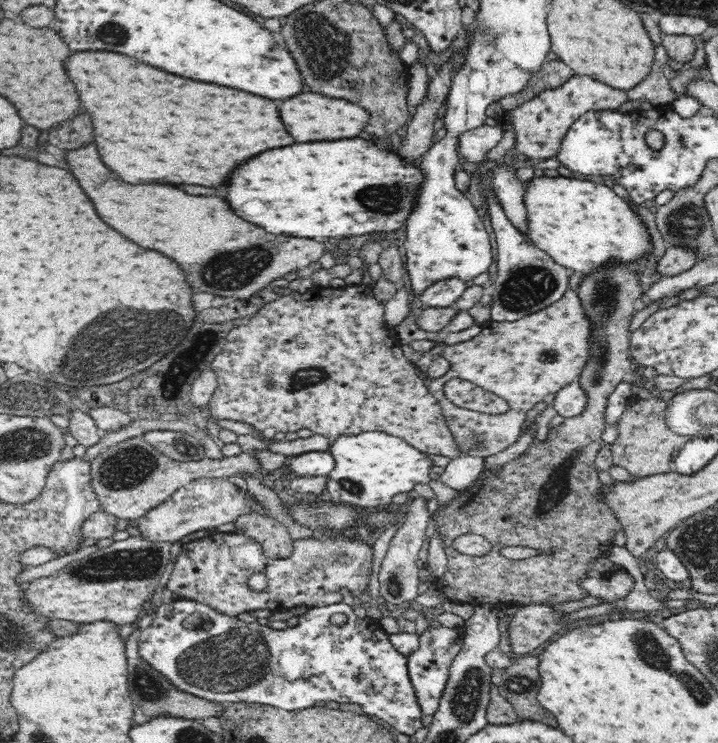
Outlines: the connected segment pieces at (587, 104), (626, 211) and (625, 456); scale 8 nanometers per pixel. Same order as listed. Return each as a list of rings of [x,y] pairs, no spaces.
[[[575,74],[572,78],[568,78],[568,80],[558,86],[558,88],[554,88],[554,90],[544,90],[544,92],[540,92],[538,96],[534,96],[532,100],[520,104],[518,108],[514,108],[514,110],[510,110],[510,112],[505,112],[503,117],[499,120],[502,121],[504,117],[510,117],[513,126],[512,132],[516,134],[516,150],[522,152],[522,154],[525,154],[531,160],[538,161],[552,158],[552,156],[560,150],[561,142],[568,132],[568,129],[582,116],[582,114],[586,114],[586,112],[590,112],[590,110],[615,110],[621,104],[624,104],[626,100],[627,94],[624,91],[612,88],[590,76]]]
[[[533,177],[525,186],[523,204],[527,214],[528,239],[532,240],[539,250],[546,252],[553,260],[564,266],[570,272],[580,273],[582,278],[592,274],[594,270],[600,270],[606,264],[612,264],[614,260],[626,264],[634,262],[642,256],[650,256],[653,252],[653,244],[648,229],[640,215],[637,216],[620,198],[610,185],[596,184],[588,180],[580,180],[575,177]]]
[[[660,398],[630,400],[626,410],[617,421],[618,436],[611,446],[613,464],[625,468],[632,477],[645,477],[670,471],[670,462],[690,436],[672,432],[665,421],[666,401]]]

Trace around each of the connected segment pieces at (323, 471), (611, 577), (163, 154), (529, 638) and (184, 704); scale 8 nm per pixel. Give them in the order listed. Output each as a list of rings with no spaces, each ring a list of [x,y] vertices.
[[[305,452],[298,456],[286,457],[285,465],[290,476],[327,476],[334,468],[334,458],[326,452]]]
[[[623,567],[611,573],[604,573],[599,579],[584,577],[584,580],[578,582],[587,595],[603,598],[604,602],[624,598],[633,589],[633,584],[630,573]]]
[[[72,52],[66,60],[66,72],[76,84],[80,102],[88,110],[94,124],[94,142],[102,162],[128,184],[200,184],[220,186],[240,162],[276,146],[290,146],[294,138],[286,134],[278,120],[278,110],[272,100],[210,86],[166,74],[164,70],[146,66],[138,60],[116,52]]]
[[[555,604],[521,605],[510,617],[508,642],[511,652],[529,654],[534,649],[542,649],[554,634],[562,634],[568,629],[568,623],[560,621],[566,614],[554,613]]]
[[[134,630],[125,641],[125,653],[129,666],[129,692],[132,702],[134,702],[134,722],[142,724],[148,722],[150,718],[154,718],[154,714],[158,716],[174,716],[175,718],[186,718],[187,720],[204,720],[209,717],[220,718],[222,711],[226,707],[225,703],[214,703],[182,692],[178,690],[163,674],[157,670],[153,670],[138,652],[138,639],[140,631]]]

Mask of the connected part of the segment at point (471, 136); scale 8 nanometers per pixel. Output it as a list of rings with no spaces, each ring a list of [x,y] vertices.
[[[486,124],[478,126],[458,136],[459,151],[470,164],[477,165],[484,162],[484,156],[500,142],[503,131],[500,126]]]

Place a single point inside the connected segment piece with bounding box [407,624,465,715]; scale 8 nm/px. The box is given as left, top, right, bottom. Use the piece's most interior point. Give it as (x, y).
(428, 666)

